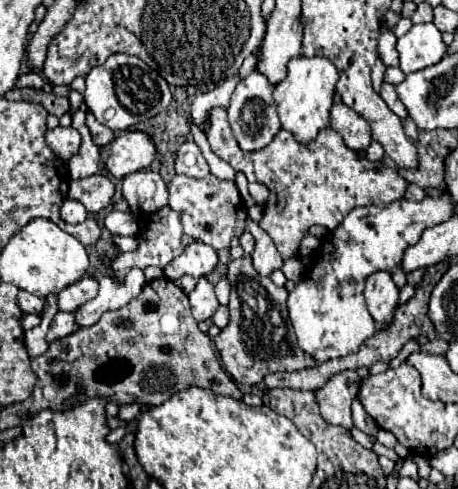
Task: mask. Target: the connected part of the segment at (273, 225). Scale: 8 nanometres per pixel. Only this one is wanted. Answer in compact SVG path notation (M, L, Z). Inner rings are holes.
M329 126L319 130L319 136L307 144L297 142L289 130L281 128L271 144L245 152L245 158L253 162L257 182L269 190L259 226L271 236L283 258L295 256L303 236L313 224L335 230L353 208L369 204L387 206L393 200L401 200L409 186L397 170L387 168L383 162L361 158L347 148L341 134Z

